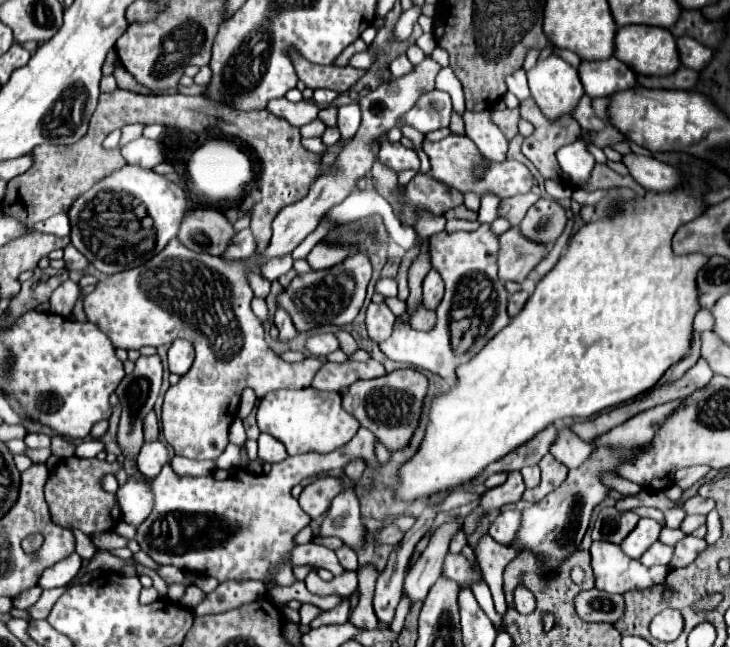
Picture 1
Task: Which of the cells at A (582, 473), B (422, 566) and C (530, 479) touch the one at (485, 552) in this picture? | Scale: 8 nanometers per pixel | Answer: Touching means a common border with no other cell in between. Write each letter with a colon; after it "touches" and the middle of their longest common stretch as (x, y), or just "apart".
A: touches (517, 547)
B: apart
C: apart

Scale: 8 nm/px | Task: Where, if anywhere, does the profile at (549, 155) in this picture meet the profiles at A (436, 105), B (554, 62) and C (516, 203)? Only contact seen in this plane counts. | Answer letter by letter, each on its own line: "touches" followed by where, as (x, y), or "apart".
A: apart
B: touches (545, 116)
C: apart

